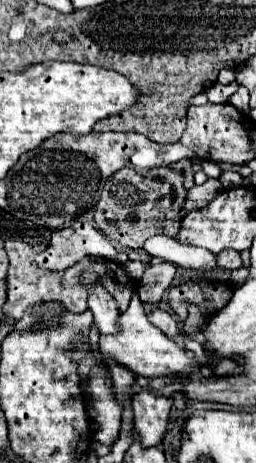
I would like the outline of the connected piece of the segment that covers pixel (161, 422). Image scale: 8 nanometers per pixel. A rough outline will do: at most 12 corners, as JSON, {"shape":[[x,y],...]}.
{"shape":[[142,383],[134,425],[142,445],[156,447],[168,429],[172,399]]}

